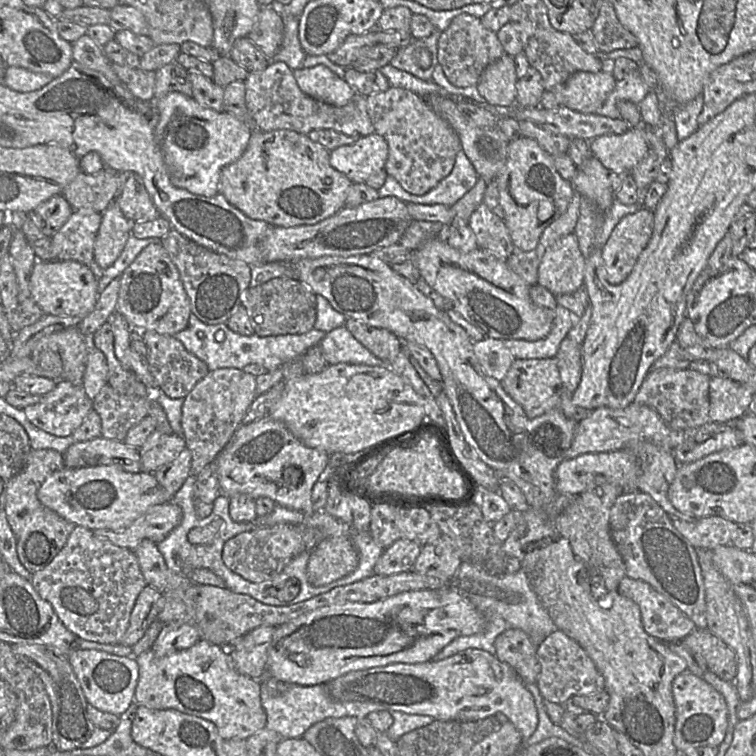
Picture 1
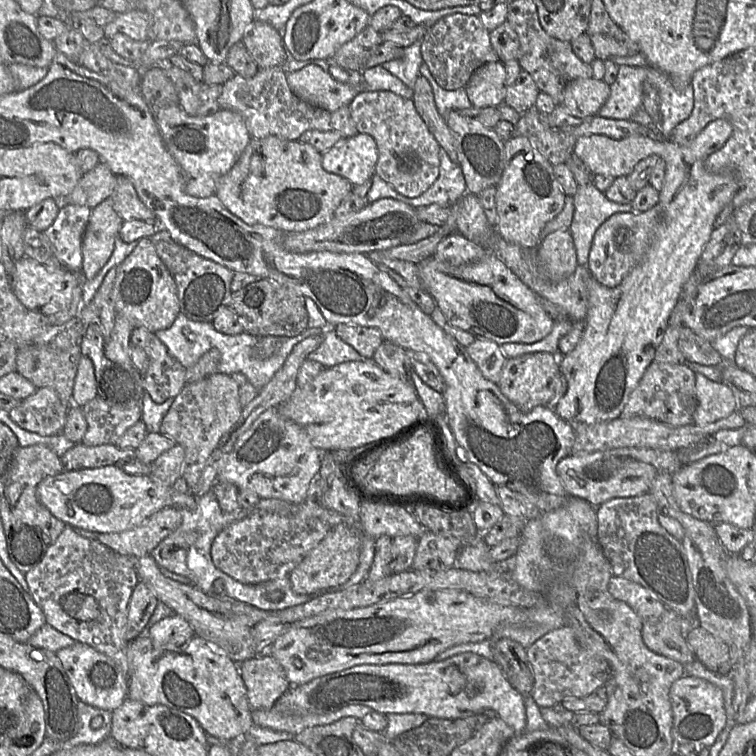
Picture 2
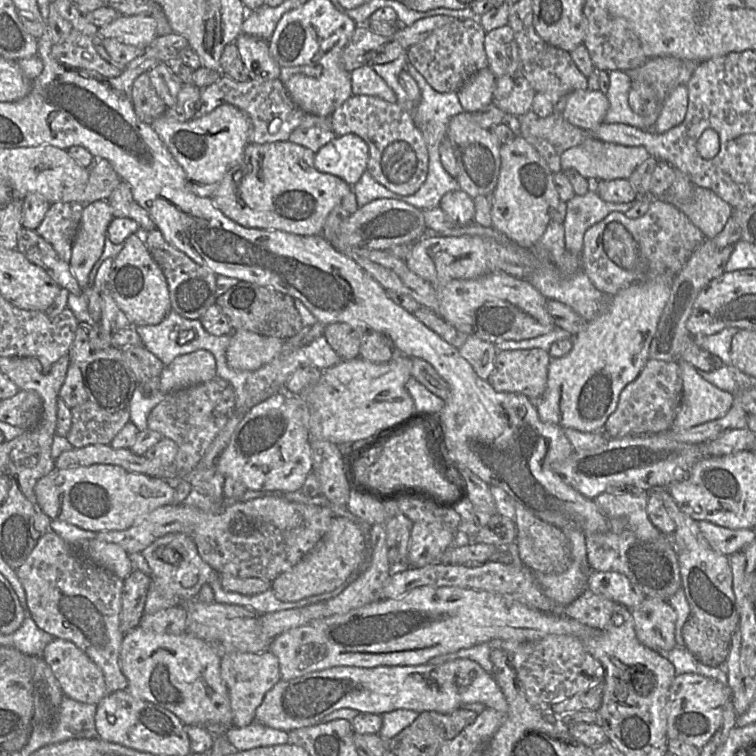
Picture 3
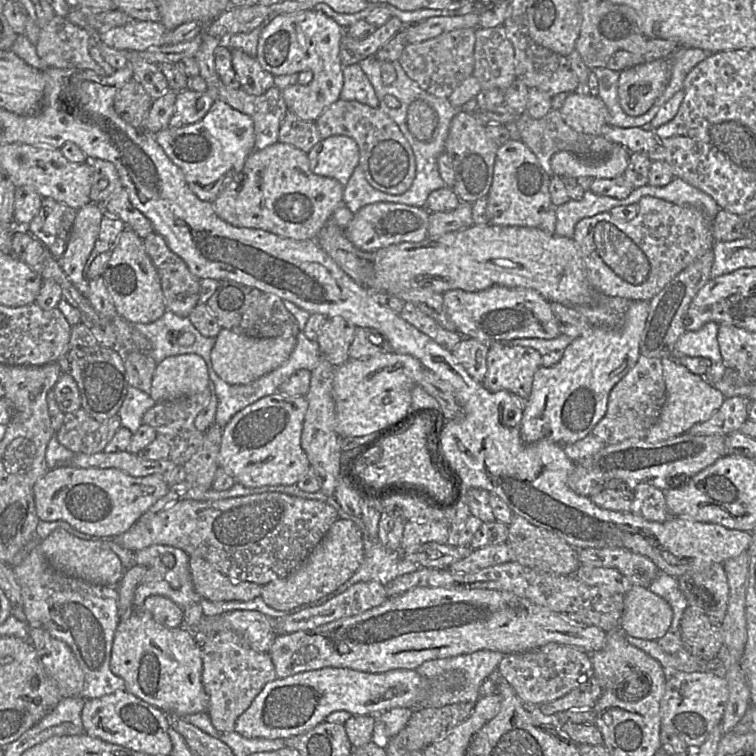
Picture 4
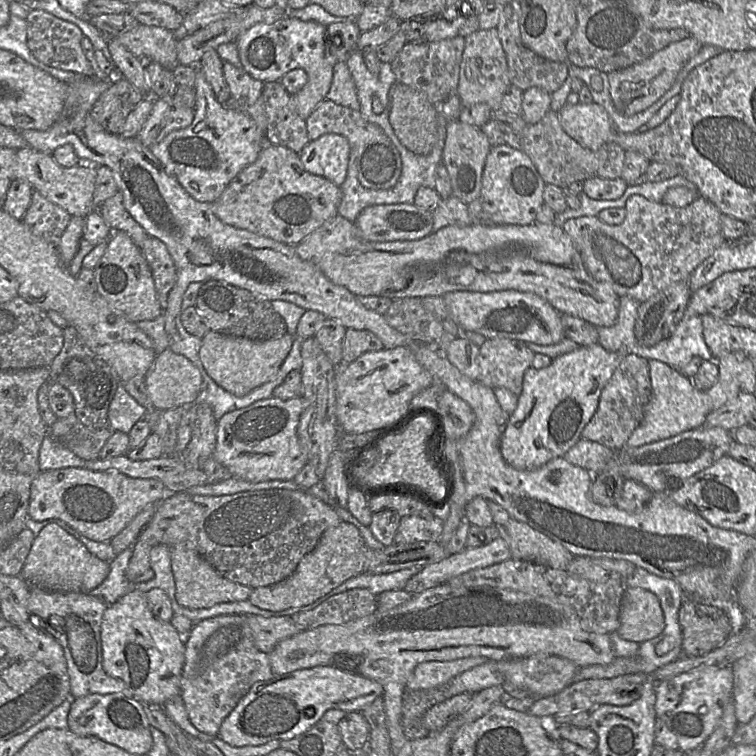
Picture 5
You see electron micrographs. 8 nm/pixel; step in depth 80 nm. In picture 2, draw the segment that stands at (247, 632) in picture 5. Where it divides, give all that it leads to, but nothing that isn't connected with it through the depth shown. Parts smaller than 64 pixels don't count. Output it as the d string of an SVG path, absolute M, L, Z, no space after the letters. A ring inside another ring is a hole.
M268 653L237 664L252 711L271 709L291 687L282 666Z

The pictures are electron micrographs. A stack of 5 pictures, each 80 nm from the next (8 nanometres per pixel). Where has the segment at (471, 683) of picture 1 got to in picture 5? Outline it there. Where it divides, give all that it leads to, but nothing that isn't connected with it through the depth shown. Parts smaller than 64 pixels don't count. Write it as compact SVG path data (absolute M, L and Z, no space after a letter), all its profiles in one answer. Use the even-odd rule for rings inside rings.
M335 666L299 669L255 683L224 719L217 736L236 747L290 739L307 731L329 709L361 712L382 695L380 683L352 669Z

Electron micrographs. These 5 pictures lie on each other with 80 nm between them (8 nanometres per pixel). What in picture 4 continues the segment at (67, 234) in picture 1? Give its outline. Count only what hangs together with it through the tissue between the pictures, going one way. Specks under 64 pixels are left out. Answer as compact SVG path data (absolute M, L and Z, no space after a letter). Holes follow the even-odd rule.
M43 198L38 214L25 230L40 240L55 258L60 259L65 252L77 212L51 198Z

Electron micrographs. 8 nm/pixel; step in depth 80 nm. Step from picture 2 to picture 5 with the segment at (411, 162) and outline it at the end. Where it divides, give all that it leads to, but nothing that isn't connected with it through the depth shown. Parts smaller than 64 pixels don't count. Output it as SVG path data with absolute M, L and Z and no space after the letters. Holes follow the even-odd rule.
M325 99L305 119L310 141L324 134L339 134L346 137L354 155L357 178L369 189L390 189L396 185L402 172L400 151L395 143L377 124L367 121L359 110L341 106Z

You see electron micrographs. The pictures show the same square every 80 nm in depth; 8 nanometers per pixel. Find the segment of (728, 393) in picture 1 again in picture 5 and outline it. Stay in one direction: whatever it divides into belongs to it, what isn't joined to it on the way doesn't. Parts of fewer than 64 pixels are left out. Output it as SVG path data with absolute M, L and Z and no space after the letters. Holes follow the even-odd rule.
M649 360L652 393L642 421L627 440L625 447L633 448L653 441L671 438L685 431L699 428L712 411L712 402L707 393L699 390L691 378L659 360Z

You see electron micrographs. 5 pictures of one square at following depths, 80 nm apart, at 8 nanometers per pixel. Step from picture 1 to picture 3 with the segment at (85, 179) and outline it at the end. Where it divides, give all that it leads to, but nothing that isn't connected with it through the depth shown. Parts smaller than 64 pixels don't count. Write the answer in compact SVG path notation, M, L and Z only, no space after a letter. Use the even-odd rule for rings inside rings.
M96 159L89 169L89 179L82 195L82 204L108 200L120 182L120 176L109 161L106 159Z

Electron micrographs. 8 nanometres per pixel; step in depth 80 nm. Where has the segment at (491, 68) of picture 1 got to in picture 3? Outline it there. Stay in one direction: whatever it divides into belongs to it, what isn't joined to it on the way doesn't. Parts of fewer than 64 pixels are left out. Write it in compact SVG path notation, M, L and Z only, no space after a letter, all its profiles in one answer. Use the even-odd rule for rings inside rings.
M488 67L473 74L457 91L463 110L472 113L493 103L496 80L496 76Z

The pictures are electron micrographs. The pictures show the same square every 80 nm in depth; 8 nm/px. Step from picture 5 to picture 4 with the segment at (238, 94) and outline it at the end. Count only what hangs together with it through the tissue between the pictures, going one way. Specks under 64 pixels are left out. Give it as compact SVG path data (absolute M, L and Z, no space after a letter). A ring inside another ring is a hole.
M232 49L232 66L240 88L251 95L262 95L274 85L275 76L264 70L255 56Z

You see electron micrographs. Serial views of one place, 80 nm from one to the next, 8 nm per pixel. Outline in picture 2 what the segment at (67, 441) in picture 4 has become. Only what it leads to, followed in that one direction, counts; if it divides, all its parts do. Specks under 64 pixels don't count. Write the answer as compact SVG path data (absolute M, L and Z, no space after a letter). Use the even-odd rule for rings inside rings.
M98 396L81 409L88 424L82 440L87 446L115 444L142 417L139 404L112 405Z

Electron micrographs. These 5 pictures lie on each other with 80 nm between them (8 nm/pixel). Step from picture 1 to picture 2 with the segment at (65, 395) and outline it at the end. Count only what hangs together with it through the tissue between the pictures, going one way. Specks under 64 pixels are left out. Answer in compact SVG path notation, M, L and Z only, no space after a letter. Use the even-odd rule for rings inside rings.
M43 387L8 412L11 420L21 428L50 436L63 433L68 411L69 407L62 403L53 388Z

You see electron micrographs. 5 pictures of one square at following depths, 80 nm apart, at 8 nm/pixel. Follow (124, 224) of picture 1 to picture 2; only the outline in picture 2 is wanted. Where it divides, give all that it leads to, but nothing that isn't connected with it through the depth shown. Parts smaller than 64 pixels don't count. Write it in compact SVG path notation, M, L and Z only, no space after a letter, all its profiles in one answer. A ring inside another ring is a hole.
M110 198L91 210L82 240L82 282L91 280L107 264L123 222Z

